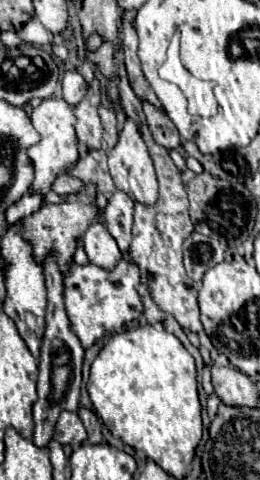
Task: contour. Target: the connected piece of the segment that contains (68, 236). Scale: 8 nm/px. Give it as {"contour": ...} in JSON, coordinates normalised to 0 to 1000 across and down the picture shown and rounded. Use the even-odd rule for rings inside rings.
{"contour":[[[331,385],[331,394],[315,402],[285,402],[285,406],[254,406],[254,423],[246,427],[169,427],[154,431],[138,444],[108,448],[85,456],[92,481],[85,490],[123,506],[131,515],[131,535],[146,540],[146,548],[169,544],[177,527],[192,519],[208,519],[223,527],[223,548],[231,548],[231,565],[254,569],[262,565],[262,544],[277,540],[285,523],[292,523],[292,494],[315,494],[331,473],[354,460],[392,460],[385,440],[369,431],[346,431],[346,419],[369,406],[369,390],[362,385]]]}

